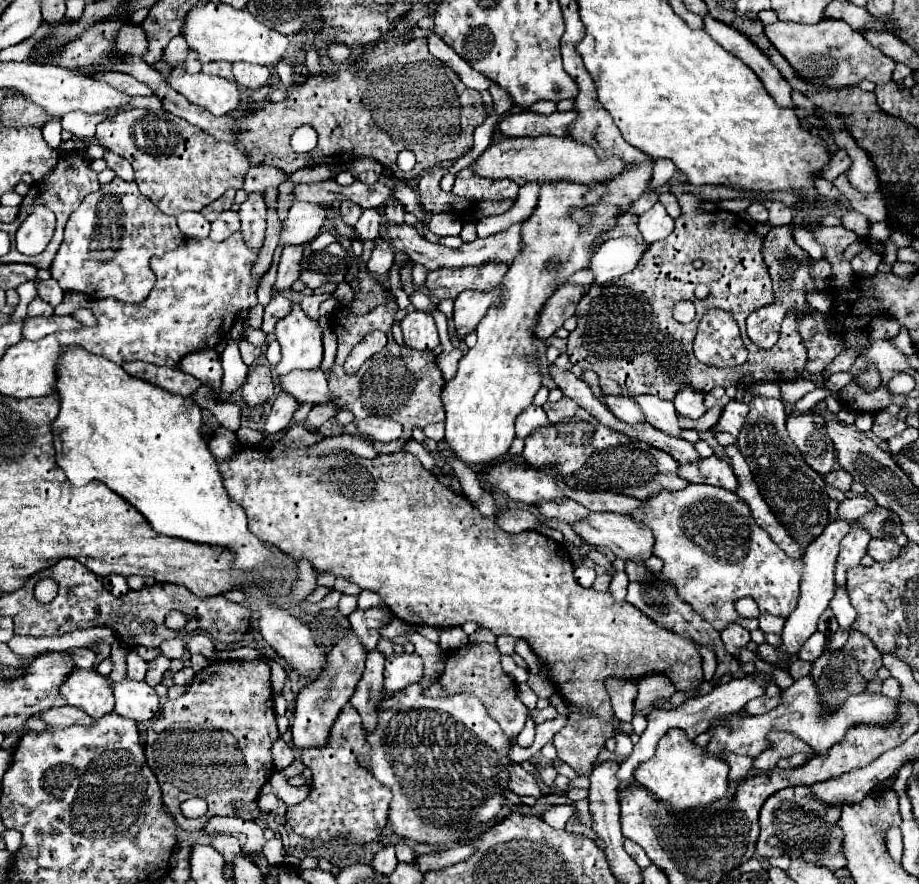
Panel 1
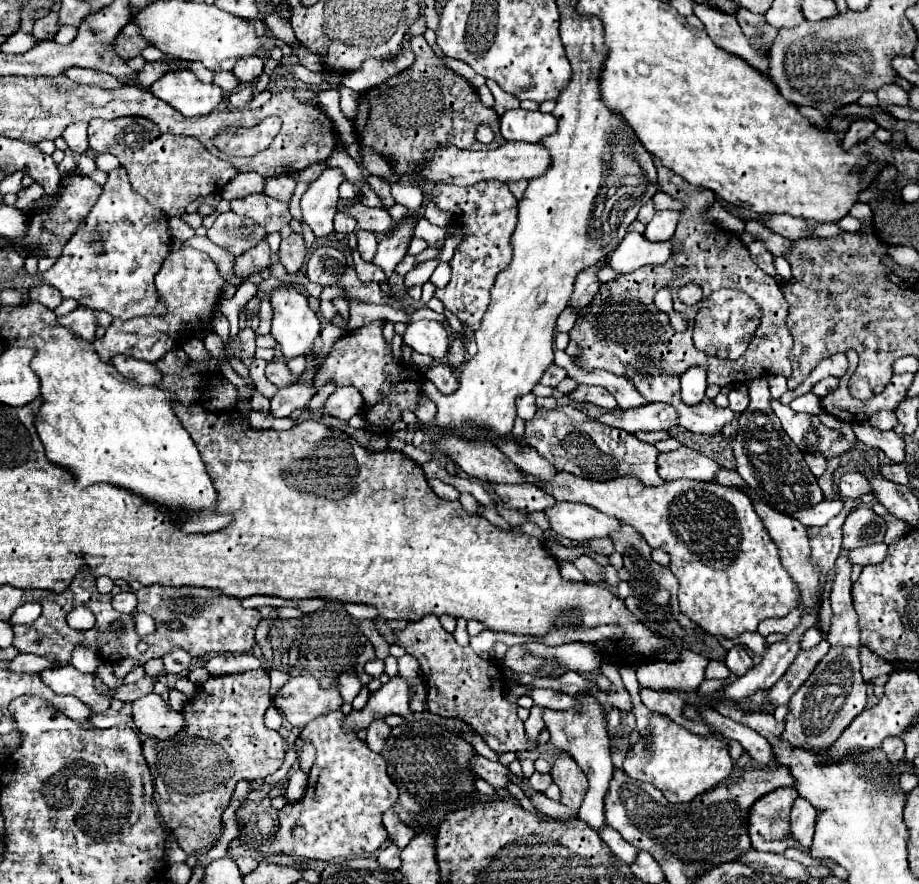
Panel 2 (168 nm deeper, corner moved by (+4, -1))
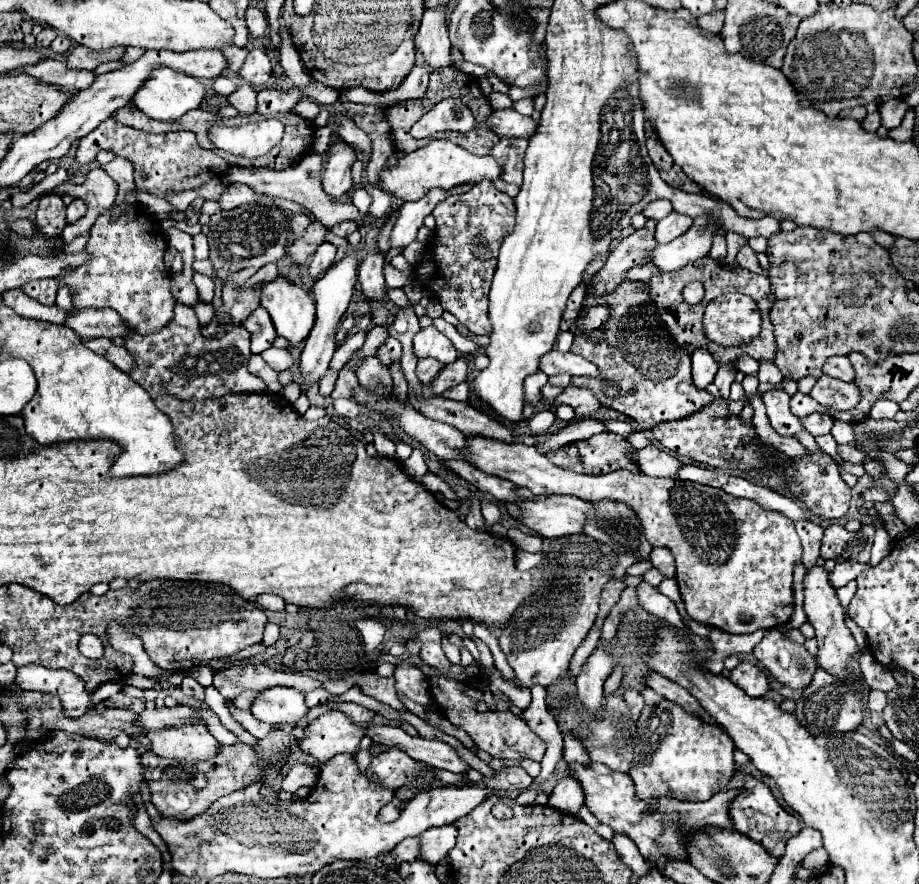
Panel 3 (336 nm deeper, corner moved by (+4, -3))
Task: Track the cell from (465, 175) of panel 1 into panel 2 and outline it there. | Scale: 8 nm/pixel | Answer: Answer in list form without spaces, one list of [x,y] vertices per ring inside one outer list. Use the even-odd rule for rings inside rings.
[[[486,180],[466,188],[452,184],[436,184],[432,188],[432,202],[444,212],[452,212],[464,234],[462,242],[454,250],[452,260],[448,262],[452,268],[450,284],[442,290],[436,290],[436,298],[440,298],[444,308],[454,312],[472,330],[478,330],[480,320],[490,302],[490,288],[494,284],[494,278],[500,270],[508,266],[512,258],[510,236],[518,222],[518,200],[512,196],[504,182]]]

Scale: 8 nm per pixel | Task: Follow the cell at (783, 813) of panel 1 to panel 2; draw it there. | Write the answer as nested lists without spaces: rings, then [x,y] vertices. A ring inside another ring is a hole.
[[[776,788],[752,804],[748,818],[752,848],[782,854],[786,848],[796,846],[792,840],[788,840],[790,810],[794,800],[794,788]]]

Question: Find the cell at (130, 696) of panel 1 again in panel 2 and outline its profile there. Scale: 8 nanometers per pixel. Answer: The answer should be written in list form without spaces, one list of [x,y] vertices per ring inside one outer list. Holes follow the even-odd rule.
[[[148,694],[136,702],[132,702],[134,710],[134,726],[158,740],[172,740],[186,728],[182,714],[174,712],[158,694]]]

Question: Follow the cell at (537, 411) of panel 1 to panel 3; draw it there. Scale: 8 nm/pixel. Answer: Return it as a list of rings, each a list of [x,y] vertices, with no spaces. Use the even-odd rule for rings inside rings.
[[[536,372],[536,376],[528,376],[524,382],[524,402],[526,404],[538,404],[542,400],[540,388],[548,384],[548,376],[544,372]]]

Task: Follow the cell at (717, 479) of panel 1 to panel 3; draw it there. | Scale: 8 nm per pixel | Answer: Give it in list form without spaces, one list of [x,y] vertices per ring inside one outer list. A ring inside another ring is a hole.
[[[656,444],[646,446],[642,450],[636,450],[638,466],[642,474],[648,476],[662,476],[662,478],[676,478],[676,472],[684,468],[684,462],[676,456],[668,454],[668,450],[660,450]]]

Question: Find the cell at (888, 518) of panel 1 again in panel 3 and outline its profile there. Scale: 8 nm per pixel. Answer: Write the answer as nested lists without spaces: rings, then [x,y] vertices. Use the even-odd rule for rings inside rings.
[[[832,524],[826,528],[826,534],[822,538],[820,556],[832,558],[836,562],[866,562],[870,560],[874,534],[876,526],[872,524],[864,524],[856,532],[850,532],[840,524]]]

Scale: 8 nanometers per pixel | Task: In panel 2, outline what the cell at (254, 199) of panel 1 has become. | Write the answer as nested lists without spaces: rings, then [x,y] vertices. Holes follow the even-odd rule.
[[[262,242],[260,246],[244,252],[234,262],[234,274],[236,274],[236,278],[240,278],[244,282],[252,274],[260,274],[266,268],[270,268],[270,248],[268,248],[268,242]]]

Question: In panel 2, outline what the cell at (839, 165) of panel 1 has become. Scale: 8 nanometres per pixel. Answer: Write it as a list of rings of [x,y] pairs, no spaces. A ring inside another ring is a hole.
[[[860,118],[860,120],[854,120],[846,132],[846,138],[844,138],[844,146],[850,148],[854,144],[858,144],[860,140],[872,136],[874,132],[878,130],[878,124],[870,118]]]

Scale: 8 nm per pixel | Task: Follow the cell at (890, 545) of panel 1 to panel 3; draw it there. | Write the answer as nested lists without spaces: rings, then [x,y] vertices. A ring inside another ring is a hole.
[[[838,562],[834,572],[830,574],[830,584],[834,588],[846,586],[850,580],[856,580],[858,574],[862,574],[868,568],[870,568],[868,562],[864,562],[864,564],[858,564],[858,562]]]

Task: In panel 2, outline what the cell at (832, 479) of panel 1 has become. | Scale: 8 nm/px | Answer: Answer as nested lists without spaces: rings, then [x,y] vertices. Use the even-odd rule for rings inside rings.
[[[852,472],[852,474],[844,474],[842,480],[840,480],[840,486],[838,486],[838,492],[842,498],[860,498],[868,492],[872,492],[872,486],[870,482],[866,480],[864,474],[858,474],[858,472]]]

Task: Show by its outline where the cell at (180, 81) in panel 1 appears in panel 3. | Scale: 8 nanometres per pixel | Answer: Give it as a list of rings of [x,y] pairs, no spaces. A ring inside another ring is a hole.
[[[160,66],[160,68],[154,68],[154,72],[148,78],[148,82],[144,82],[140,86],[140,90],[136,92],[136,96],[132,100],[150,118],[156,118],[156,120],[178,120],[186,112],[198,108],[204,98],[206,98],[206,88],[196,78],[186,76],[182,72],[176,72],[172,68],[162,68]]]

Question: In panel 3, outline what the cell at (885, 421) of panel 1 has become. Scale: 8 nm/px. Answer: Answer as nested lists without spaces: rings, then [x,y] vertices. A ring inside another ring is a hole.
[[[878,400],[878,402],[872,406],[870,416],[872,416],[872,418],[892,418],[892,416],[896,416],[898,410],[900,410],[900,408],[898,408],[896,402],[890,402],[890,400]]]

